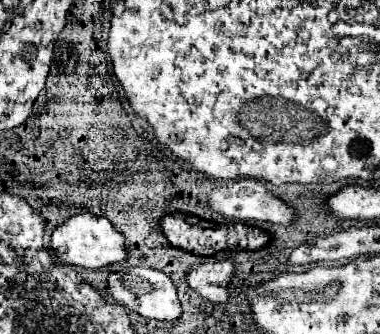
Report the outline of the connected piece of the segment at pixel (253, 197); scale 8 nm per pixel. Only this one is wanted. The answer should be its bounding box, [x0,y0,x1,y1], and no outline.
[209,180,297,226]

